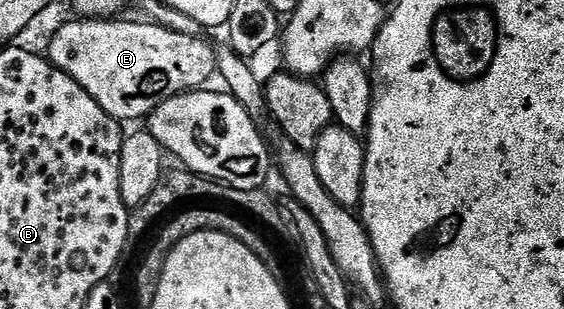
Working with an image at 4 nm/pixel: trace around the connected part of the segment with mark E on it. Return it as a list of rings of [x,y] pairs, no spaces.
[[[73,18],[58,28],[50,40],[50,63],[68,74],[87,94],[94,99],[112,119],[145,121],[168,98],[181,92],[201,89],[216,72],[214,62],[215,45],[202,36],[176,34],[153,22],[133,24],[127,18]]]

